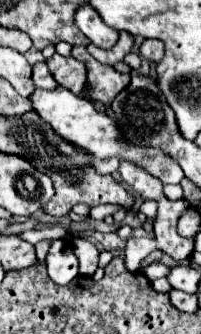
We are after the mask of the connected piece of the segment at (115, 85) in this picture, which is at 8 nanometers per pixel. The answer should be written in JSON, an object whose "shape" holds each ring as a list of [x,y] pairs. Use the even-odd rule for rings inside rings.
{"shape":[[[74,47],[72,55],[88,67],[88,83],[86,83],[86,99],[100,101],[104,105],[110,105],[110,101],[130,83],[130,75],[118,73],[114,67],[106,67],[100,61],[94,61],[90,53],[84,47]]]}

